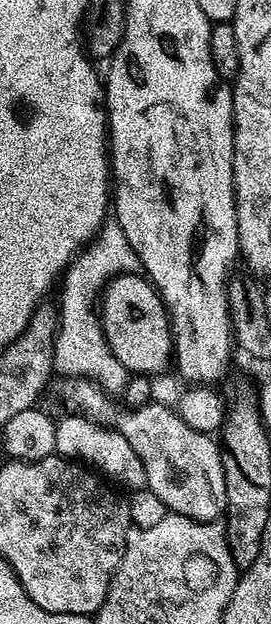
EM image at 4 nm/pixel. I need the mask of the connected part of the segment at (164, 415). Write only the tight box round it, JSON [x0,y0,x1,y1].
[60,378,227,522]

